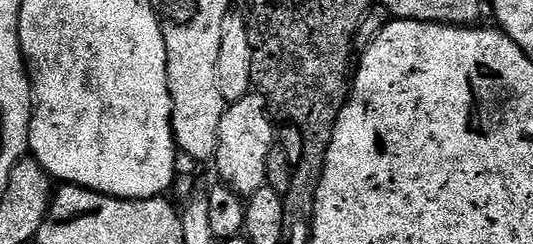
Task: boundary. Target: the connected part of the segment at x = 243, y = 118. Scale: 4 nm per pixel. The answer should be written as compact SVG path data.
M249 93L241 97L237 102L230 104L221 117L219 140L213 160L213 166L219 170L218 178L239 196L246 197L257 193L257 189L267 186L265 165L276 143L277 127L262 95Z

